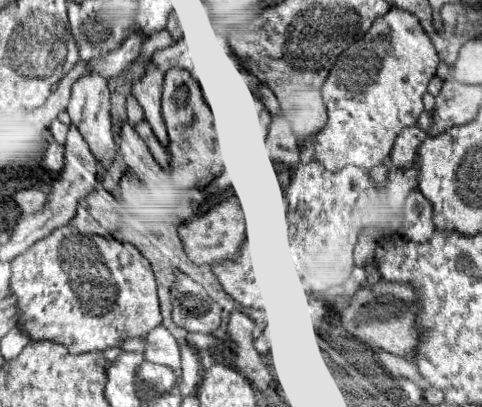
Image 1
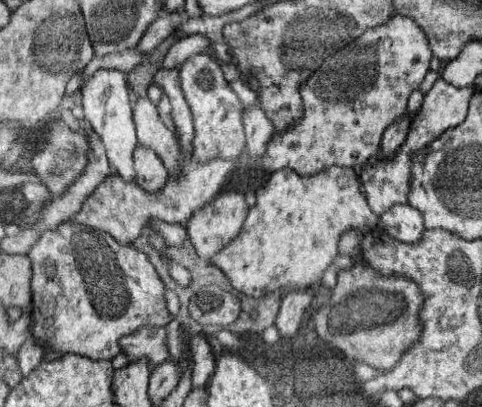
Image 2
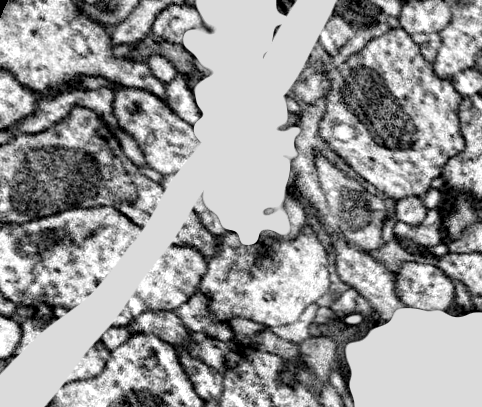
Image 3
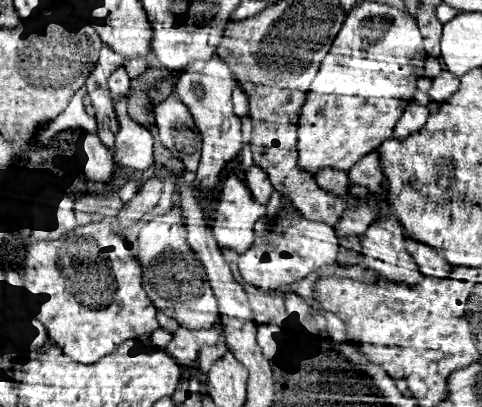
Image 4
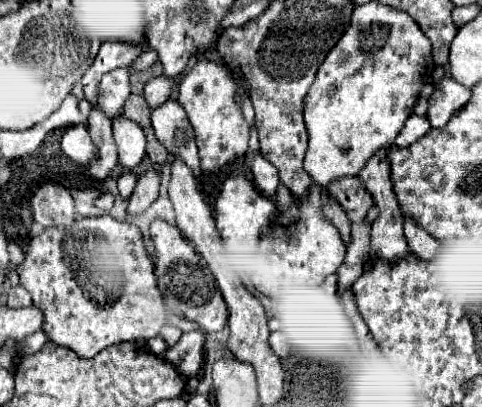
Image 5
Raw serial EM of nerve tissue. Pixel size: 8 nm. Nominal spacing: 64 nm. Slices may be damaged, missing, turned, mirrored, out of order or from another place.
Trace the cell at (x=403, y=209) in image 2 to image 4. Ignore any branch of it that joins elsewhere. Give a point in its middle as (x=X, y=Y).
(x=435, y=268)

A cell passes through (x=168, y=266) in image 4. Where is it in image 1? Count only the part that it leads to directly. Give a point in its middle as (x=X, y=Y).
(x=194, y=308)

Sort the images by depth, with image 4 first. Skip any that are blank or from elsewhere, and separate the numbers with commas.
4, 5, 3, 1, 2

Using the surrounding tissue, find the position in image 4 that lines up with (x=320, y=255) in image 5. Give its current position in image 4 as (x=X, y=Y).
(x=309, y=248)

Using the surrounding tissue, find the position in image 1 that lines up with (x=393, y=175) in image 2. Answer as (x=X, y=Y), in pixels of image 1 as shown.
(x=410, y=171)

